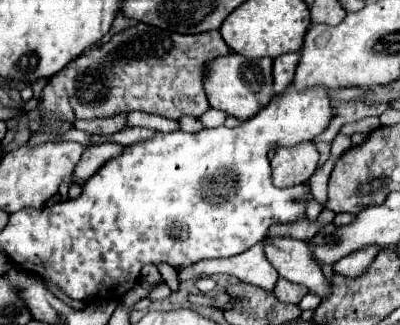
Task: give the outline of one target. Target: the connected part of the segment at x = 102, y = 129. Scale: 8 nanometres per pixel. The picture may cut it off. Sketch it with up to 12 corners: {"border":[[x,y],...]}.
{"border":[[127,115],[109,119],[75,121],[73,127],[89,127],[89,133],[113,135],[127,125]]}

